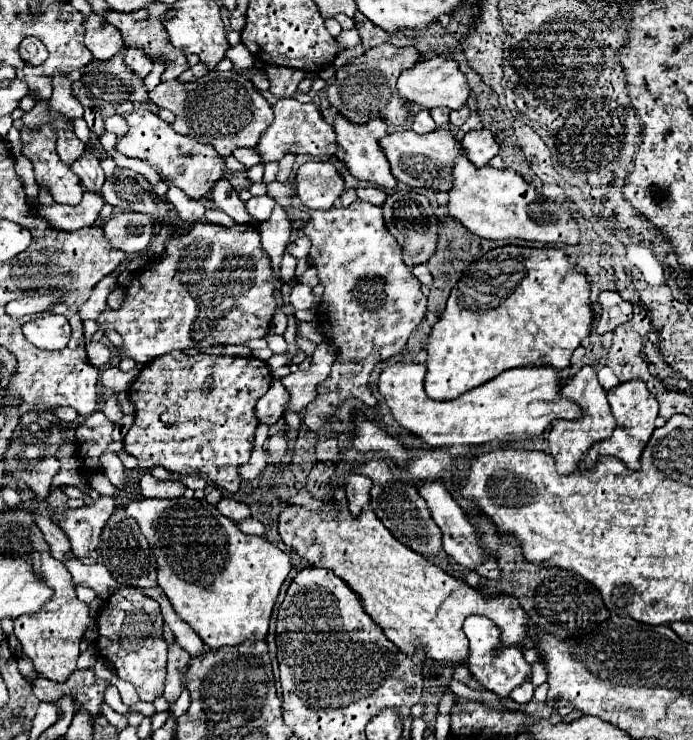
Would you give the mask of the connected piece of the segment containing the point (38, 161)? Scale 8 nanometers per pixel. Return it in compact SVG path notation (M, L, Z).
M44 125L38 131L22 129L22 153L32 161L36 181L40 187L52 191L56 203L78 205L84 189L79 177L70 167L62 165L56 153L56 131L52 125Z

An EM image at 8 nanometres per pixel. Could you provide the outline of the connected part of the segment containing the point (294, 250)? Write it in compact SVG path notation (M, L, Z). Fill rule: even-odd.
M298 237L292 245L290 245L290 253L294 257L308 257L308 251L310 251L310 243L304 241L304 237Z

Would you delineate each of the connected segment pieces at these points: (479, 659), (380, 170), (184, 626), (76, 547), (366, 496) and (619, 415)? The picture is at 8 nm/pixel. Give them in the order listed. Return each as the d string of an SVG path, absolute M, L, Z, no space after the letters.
M470 615L464 621L464 633L470 641L470 653L468 653L468 659L466 659L468 671L484 689L488 689L488 691L492 691L492 693L496 693L504 699L504 697L510 697L512 689L520 687L528 677L532 677L532 667L524 661L520 645L504 647L496 653L496 649L502 645L500 643L500 633L502 631L496 627L494 621L490 621L486 617Z
M336 115L334 119L334 131L336 131L336 141L342 149L342 157L346 167L350 169L350 173L360 179L360 181L368 181L376 187L384 187L386 191L394 189L398 185L398 181L394 179L394 175L390 173L390 165L388 159L380 147L380 139L388 133L388 125L382 119L374 119L366 125L352 125L350 121L346 121L344 117Z
M160 587L143 588L143 593L156 600L160 605L160 611L166 619L166 625L172 629L176 641L190 653L190 655L202 655L202 653L208 653L208 647L202 643L202 639L188 627L188 623L184 623L172 609L170 601L163 593Z
M56 489L54 493L50 493L48 503L52 505L52 509L64 515L64 521L60 521L58 527L68 535L72 553L78 559L84 559L90 555L90 551L98 549L100 545L100 533L108 517L116 509L114 497L98 497L96 503L88 507L78 507L78 509L68 509L64 505L66 499L68 497L62 493L62 489Z
M358 473L344 475L344 491L348 497L350 513L358 515L362 507L370 503L370 487L372 487L372 481L366 475L358 475Z
M628 381L628 383L620 383L612 391L608 391L608 403L610 403L612 413L616 417L616 429L614 429L614 433L612 433L610 439L596 443L584 455L584 465L586 465L586 469L594 469L594 465L598 463L598 459L602 455L610 455L610 457L616 457L622 463L626 463L628 469L640 469L642 449L646 447L648 439L652 437L652 431L656 429L654 421L658 417L658 401L646 389L646 385L642 381Z

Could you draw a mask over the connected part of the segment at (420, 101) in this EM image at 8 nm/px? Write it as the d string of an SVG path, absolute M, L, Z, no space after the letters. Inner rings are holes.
M442 55L420 61L414 69L404 71L402 77L398 79L398 91L410 105L414 103L414 105L422 105L426 109L432 109L432 107L462 109L470 95L470 87L466 83L464 73L458 69L458 61L442 57Z

